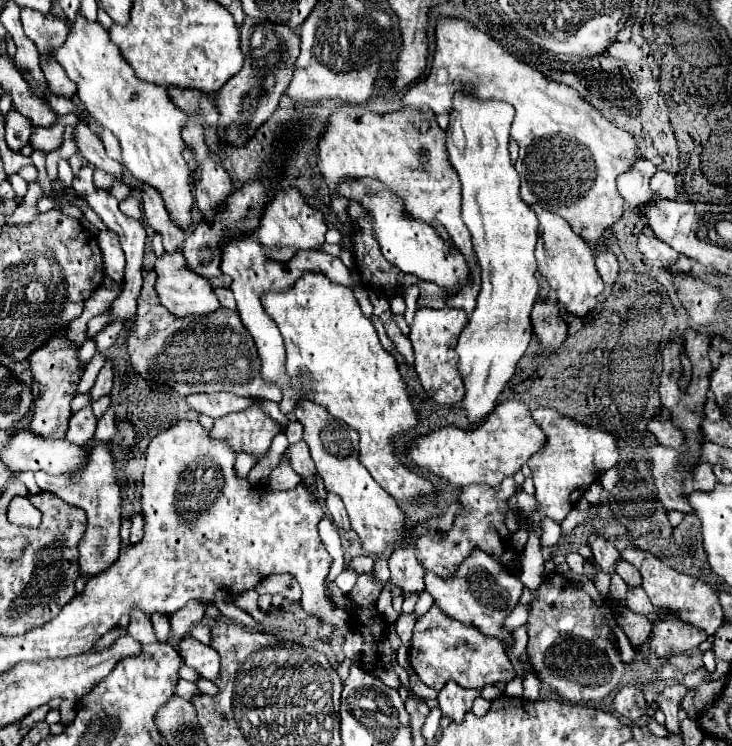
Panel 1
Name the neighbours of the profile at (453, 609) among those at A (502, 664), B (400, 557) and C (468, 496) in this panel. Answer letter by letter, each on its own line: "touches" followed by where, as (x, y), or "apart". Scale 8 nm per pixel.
A: touches (470, 623)
B: touches (423, 581)
C: touches (463, 560)

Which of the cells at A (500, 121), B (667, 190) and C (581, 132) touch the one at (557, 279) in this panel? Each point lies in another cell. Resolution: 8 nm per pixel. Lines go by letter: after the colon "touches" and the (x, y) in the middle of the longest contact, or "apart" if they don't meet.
A: touches (537, 236)
B: apart
C: touches (567, 222)

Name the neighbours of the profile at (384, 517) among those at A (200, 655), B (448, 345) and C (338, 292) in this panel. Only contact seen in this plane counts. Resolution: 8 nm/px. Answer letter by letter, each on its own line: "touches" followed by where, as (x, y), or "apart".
A: apart
B: apart
C: touches (358, 443)

